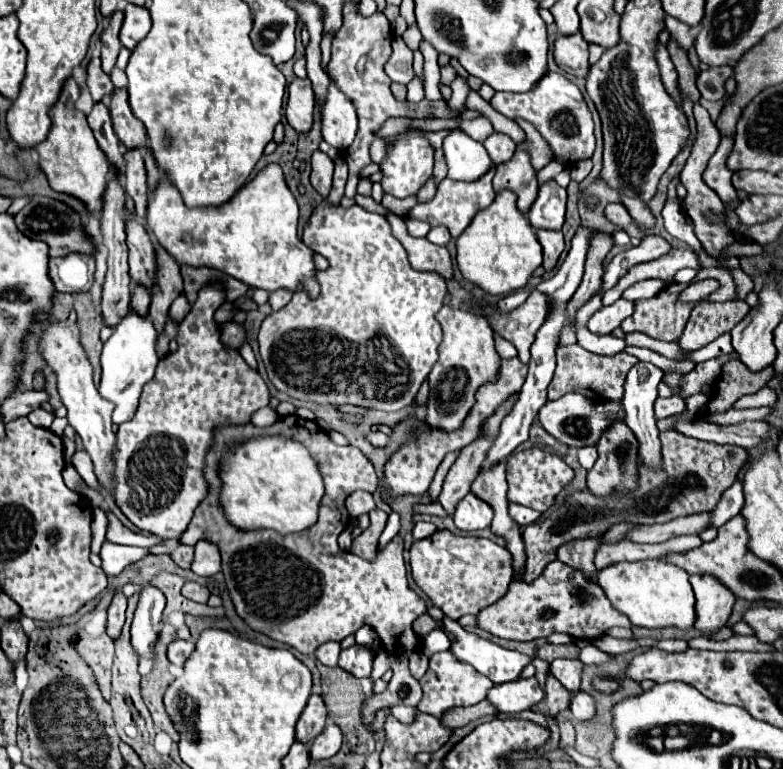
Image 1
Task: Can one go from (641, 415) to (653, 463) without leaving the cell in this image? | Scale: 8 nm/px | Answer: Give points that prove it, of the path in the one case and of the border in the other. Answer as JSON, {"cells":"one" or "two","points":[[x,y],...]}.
{"cells":"one","points":[[648,439]]}

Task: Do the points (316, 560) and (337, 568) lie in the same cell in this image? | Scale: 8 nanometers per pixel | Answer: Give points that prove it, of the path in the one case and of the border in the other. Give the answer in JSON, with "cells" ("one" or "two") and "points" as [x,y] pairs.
{"cells":"one","points":[[326,569]]}

